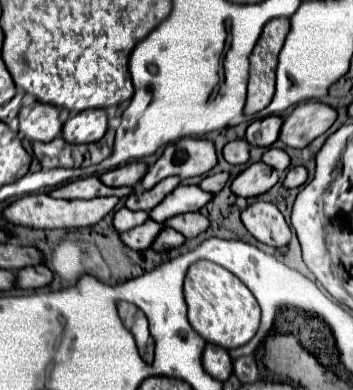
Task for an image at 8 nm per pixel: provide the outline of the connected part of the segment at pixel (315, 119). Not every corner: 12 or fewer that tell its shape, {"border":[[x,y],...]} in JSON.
{"border":[[302,102],[284,116],[280,142],[304,148],[336,120],[322,102]]}

